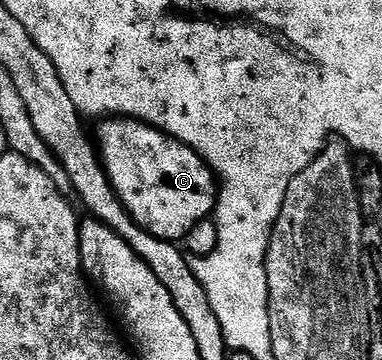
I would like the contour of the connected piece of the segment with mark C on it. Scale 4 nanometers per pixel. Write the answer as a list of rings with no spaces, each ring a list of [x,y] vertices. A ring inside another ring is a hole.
[[[108,117],[101,123],[104,124],[100,127],[100,139],[98,135],[100,160],[104,162],[106,173],[122,205],[142,230],[149,231],[159,239],[180,241],[190,233],[190,229],[194,229],[194,225],[198,225],[215,212],[218,180],[208,168],[206,160],[194,153],[194,149],[190,149],[165,131],[151,127],[149,123],[140,123],[136,119]]]

